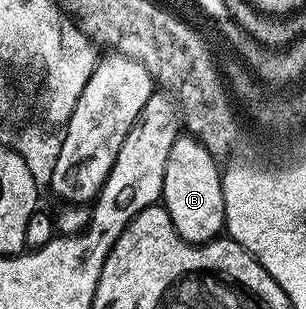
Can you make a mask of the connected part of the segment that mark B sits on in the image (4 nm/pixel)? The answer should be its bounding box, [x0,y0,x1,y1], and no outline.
[161,136,225,242]

